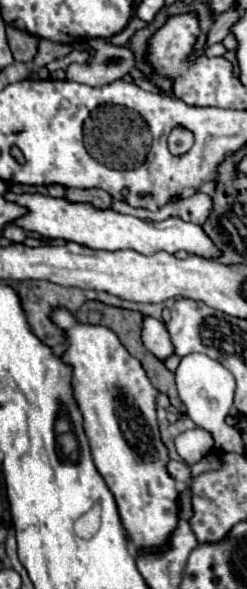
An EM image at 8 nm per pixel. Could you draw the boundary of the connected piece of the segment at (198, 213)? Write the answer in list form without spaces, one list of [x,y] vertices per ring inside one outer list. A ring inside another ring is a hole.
[[[194,194],[190,198],[182,198],[178,202],[168,202],[156,212],[156,216],[178,216],[192,224],[204,224],[212,210],[212,198],[208,194]],[[166,212],[166,214],[162,214]]]

